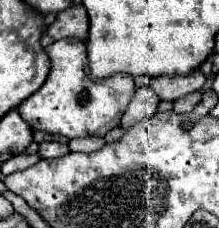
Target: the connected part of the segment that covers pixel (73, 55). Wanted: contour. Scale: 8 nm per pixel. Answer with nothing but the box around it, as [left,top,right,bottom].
[17,38,135,138]

